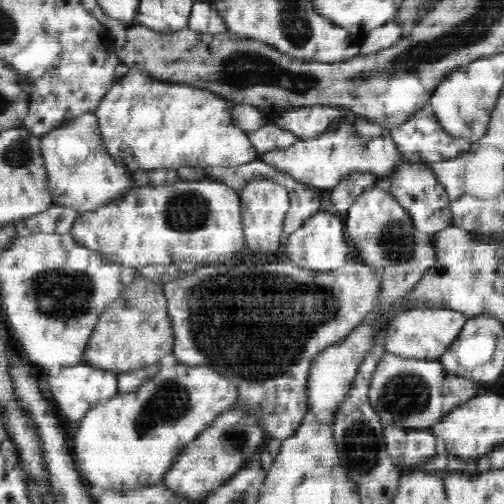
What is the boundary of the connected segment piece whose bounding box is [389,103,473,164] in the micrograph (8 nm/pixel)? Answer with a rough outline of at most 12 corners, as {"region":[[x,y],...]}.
{"region":[[428,103],[389,135],[421,164],[458,158],[472,139],[444,130]]}

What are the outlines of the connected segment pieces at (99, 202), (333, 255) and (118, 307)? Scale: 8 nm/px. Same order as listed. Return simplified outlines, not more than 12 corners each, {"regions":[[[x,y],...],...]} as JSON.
{"regions":[[[94,111],[40,140],[54,205],[92,213],[137,188]],[[331,208],[286,238],[287,256],[316,273],[350,256],[344,219]],[[138,275],[83,361],[115,373],[173,354],[163,286]]]}

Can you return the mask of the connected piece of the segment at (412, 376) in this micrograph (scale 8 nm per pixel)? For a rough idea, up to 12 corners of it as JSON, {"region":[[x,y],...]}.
{"region":[[386,352],[369,401],[381,424],[430,428],[476,395],[442,396],[438,360]]}

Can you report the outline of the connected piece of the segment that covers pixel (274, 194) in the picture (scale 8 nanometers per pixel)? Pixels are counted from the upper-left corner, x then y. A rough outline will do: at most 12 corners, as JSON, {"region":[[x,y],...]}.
{"region":[[255,176],[239,192],[246,248],[276,250],[288,189]]}

